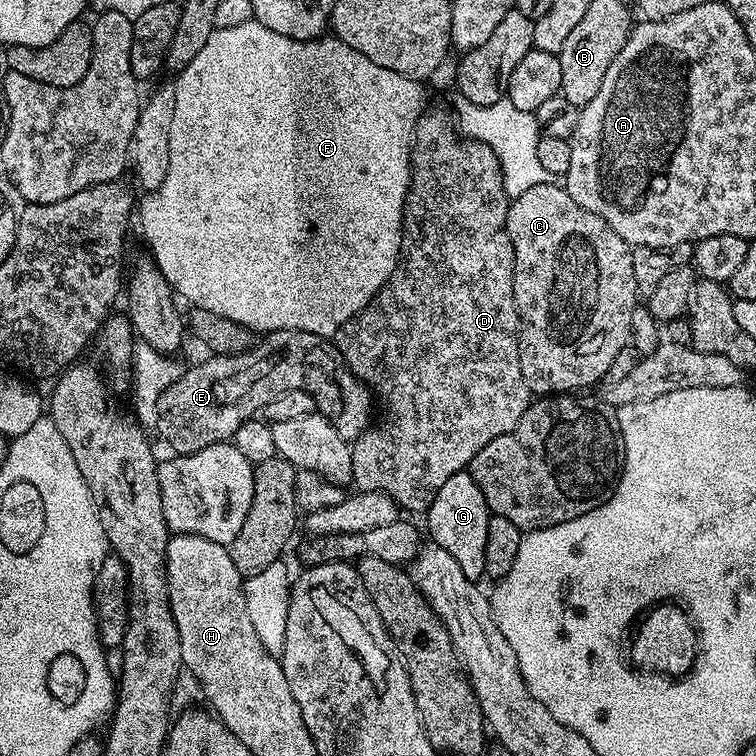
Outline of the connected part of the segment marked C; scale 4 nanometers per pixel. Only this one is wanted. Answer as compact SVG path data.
M559 183L539 184L530 186L521 196L515 197L508 205L506 226L510 234L510 242L514 250L512 263L512 289L516 299L516 313L520 316L520 365L522 378L526 378L528 387L536 394L572 394L577 390L588 390L591 384L599 385L603 375L610 370L610 366L618 352L630 344L630 318L638 306L638 293L634 280L634 267L631 261L632 248L598 214L578 206L574 198L570 198L567 187Z

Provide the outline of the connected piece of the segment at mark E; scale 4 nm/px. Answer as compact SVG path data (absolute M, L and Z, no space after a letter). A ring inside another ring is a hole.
M278 330L277 332L269 332L261 335L259 339L253 343L251 348L248 348L242 354L230 354L229 356L217 356L215 354L207 357L209 360L204 360L201 364L196 364L193 368L190 366L185 367L181 374L173 385L170 385L168 389L162 393L160 401L158 402L158 422L155 426L155 431L160 432L160 436L169 444L173 449L173 453L185 456L191 452L197 452L202 450L206 446L214 446L215 444L223 444L231 441L235 437L238 426L242 426L242 422L253 419L264 407L266 407L271 400L278 398L278 394L282 394L286 390L306 390L306 394L310 394L314 398L316 403L316 412L319 415L327 418L329 422L338 430L338 434L346 441L356 440L367 432L370 425L373 423L372 420L372 400L374 404L374 393L367 384L357 380L356 375L348 368L348 363L340 357L340 353L336 351L335 343L329 342L325 337L315 336L309 332L303 332L302 330Z

